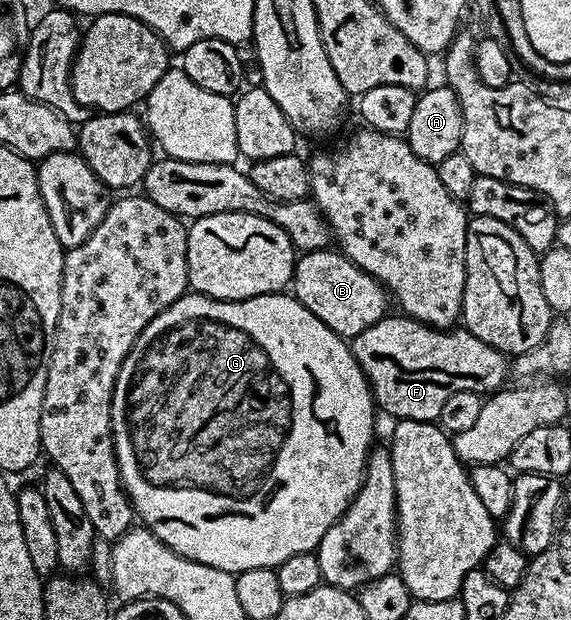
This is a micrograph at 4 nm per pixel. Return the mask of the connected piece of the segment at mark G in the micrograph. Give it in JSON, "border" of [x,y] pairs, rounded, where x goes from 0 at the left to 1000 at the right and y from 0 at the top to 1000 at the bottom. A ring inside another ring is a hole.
{"border":[[[326,471],[310,487],[298,490],[298,497],[277,503],[277,510],[270,510],[270,516],[263,516],[263,523],[256,523],[256,529],[249,529],[242,548],[228,561],[228,568],[207,600],[203,624],[196,629],[196,721],[203,731],[203,747],[210,756],[210,779],[217,782],[217,792],[224,795],[224,806],[231,813],[236,834],[243,840],[245,835],[252,840],[247,844],[257,855],[271,868],[284,871],[284,877],[291,877],[305,890],[312,890],[312,897],[331,900],[347,910],[361,910],[368,916],[392,918],[394,923],[406,927],[417,927],[426,919],[443,919],[445,916],[475,919],[492,913],[501,903],[508,903],[508,897],[543,894],[552,889],[564,865],[571,865],[576,852],[609,824],[609,816],[637,777],[637,756],[644,747],[644,734],[655,719],[651,698],[658,694],[658,668],[662,669],[662,656],[651,640],[651,629],[644,624],[644,610],[634,600],[627,581],[620,581],[615,556],[604,547],[592,544],[583,532],[571,529],[571,523],[564,523],[564,516],[557,516],[557,510],[550,510],[550,503],[529,497],[525,485],[510,473],[485,471],[443,481],[426,481],[422,487],[391,487],[380,481],[364,481],[357,474]],[[490,584],[497,584],[497,590],[511,590],[511,603],[518,603],[518,610],[511,610],[511,623],[518,623],[518,687],[511,687],[511,706],[504,706],[504,719],[497,719],[497,732],[490,732]]]}

